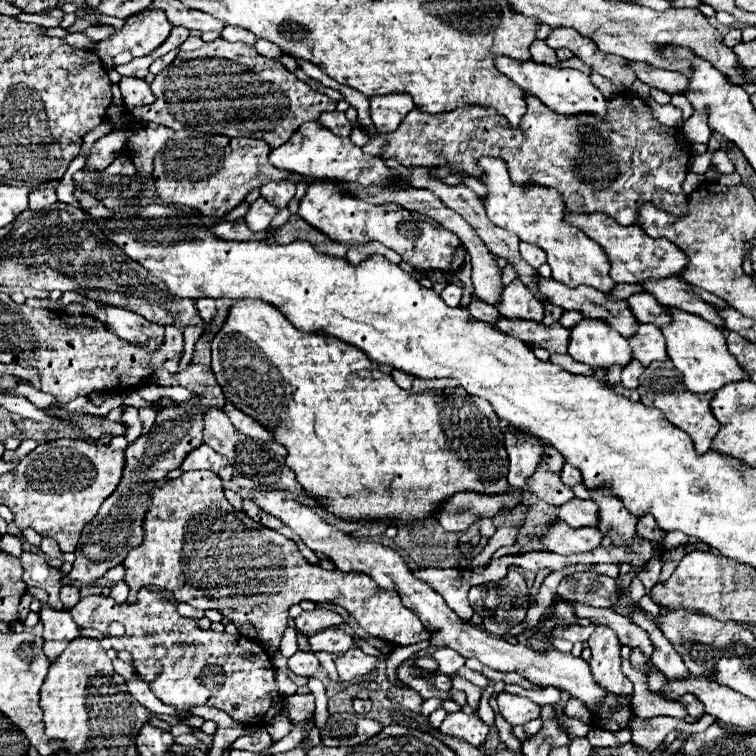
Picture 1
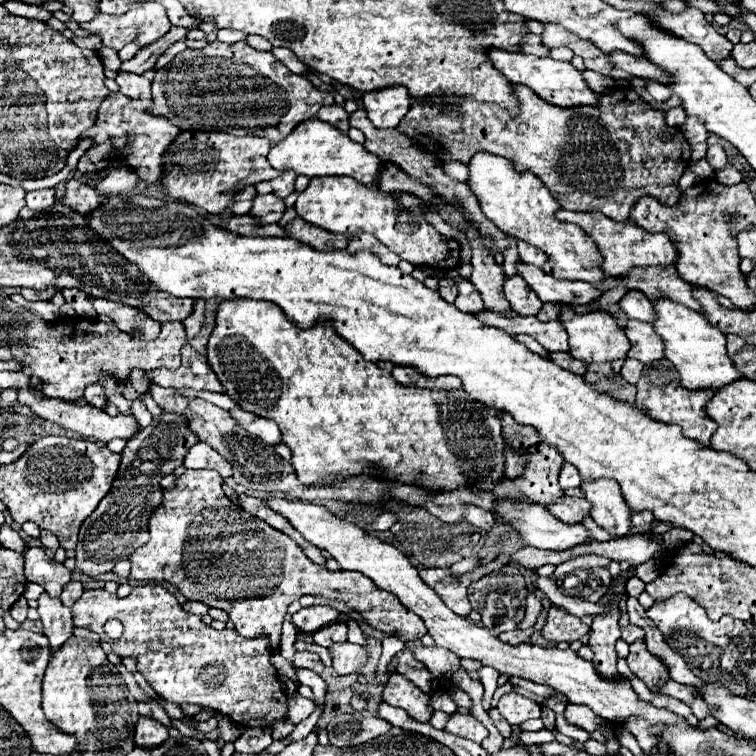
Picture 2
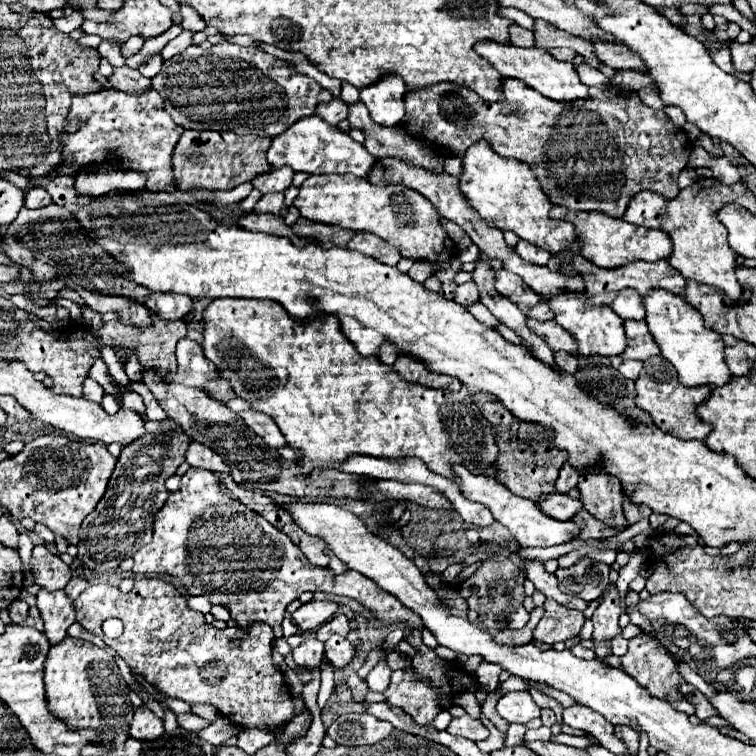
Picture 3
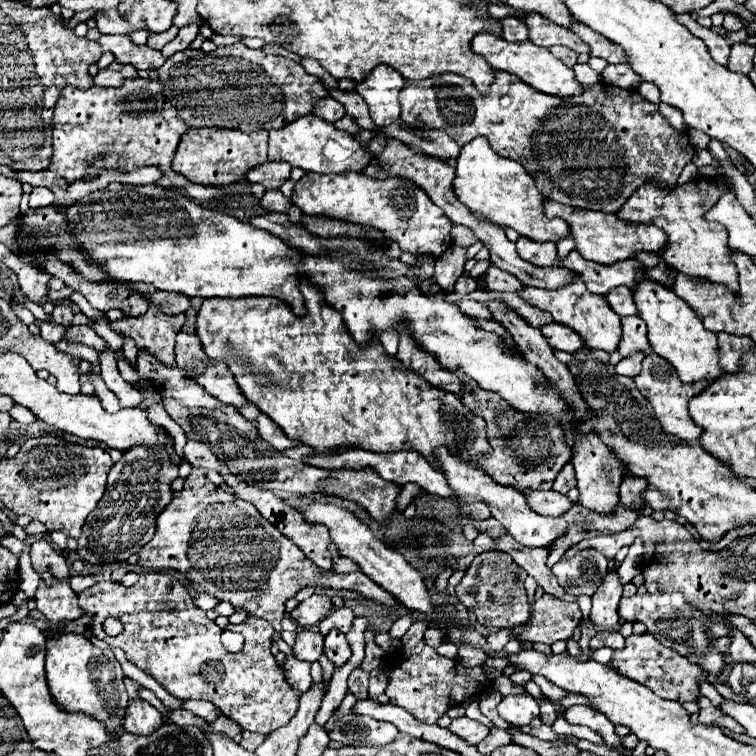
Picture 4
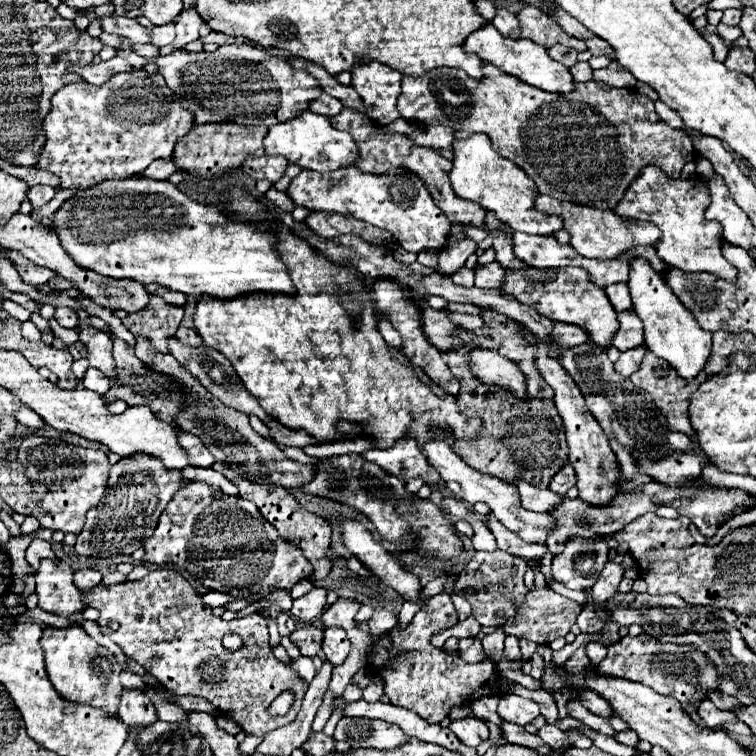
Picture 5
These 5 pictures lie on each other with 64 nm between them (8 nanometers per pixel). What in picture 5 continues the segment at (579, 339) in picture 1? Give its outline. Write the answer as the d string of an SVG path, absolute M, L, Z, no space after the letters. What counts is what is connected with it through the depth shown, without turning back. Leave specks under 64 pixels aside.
M562 268L556 272L558 272L556 280L532 284L526 278L524 270L506 270L504 292L514 296L520 304L526 304L536 312L540 312L542 316L548 316L554 322L566 322L566 324L576 324L584 328L594 346L610 348L612 336L616 334L616 328L618 328L618 314L612 308L604 290L596 288L582 268Z

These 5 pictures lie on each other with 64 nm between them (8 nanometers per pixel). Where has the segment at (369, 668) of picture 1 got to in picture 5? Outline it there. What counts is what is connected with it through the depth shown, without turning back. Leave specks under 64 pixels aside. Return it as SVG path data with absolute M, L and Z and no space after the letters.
M336 626L326 628L322 650L324 650L330 664L334 664L334 666L342 664L346 660L346 656L350 654L350 640L348 640L346 632Z

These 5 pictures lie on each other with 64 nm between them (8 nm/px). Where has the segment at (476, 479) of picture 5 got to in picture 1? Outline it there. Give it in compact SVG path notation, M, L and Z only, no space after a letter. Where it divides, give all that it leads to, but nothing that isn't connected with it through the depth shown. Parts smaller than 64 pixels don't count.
M558 520L548 528L548 534L542 536L542 542L550 552L570 556L598 548L602 542L602 532L598 532L598 528L570 528Z

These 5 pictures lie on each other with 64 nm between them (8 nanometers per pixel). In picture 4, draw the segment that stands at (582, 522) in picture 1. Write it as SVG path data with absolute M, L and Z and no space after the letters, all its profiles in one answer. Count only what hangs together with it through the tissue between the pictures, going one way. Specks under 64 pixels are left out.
M528 490L524 492L524 496L530 508L542 516L562 516L564 512L568 512L568 508L572 508L572 500L554 490Z

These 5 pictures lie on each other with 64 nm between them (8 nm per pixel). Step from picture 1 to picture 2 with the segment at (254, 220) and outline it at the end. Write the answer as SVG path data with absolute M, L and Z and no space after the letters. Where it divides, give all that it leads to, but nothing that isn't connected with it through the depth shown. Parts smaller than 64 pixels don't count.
M266 194L266 196L256 196L254 198L250 216L256 218L258 224L272 224L272 222L278 222L282 218L284 210L286 210L286 206L280 198L276 198L272 194Z

